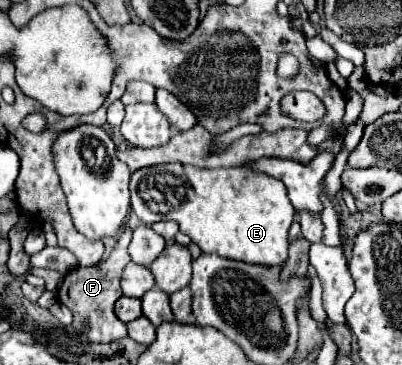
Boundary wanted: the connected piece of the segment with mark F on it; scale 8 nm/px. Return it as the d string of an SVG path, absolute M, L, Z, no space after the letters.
M126 229L118 239L116 247L112 249L112 253L108 255L108 259L102 259L102 267L74 269L64 277L64 283L58 289L58 301L64 303L74 315L72 327L84 333L92 343L112 343L114 339L126 337L126 325L114 315L114 303L122 295L120 275L124 265L130 261L128 255L130 239L132 239L132 229Z

